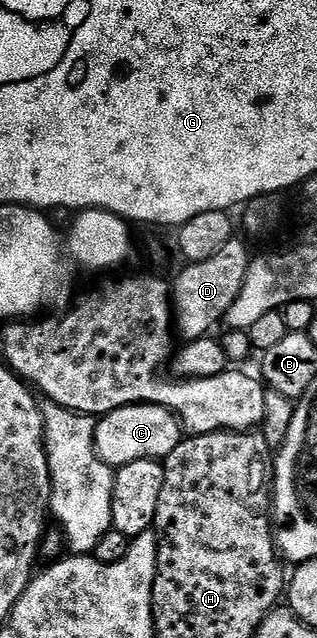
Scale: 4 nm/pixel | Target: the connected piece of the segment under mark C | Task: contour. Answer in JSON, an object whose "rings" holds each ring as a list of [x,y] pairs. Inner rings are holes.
{"rings":[[[132,403],[97,419],[95,449],[108,467],[131,465],[136,459],[163,461],[183,438],[181,420],[173,412],[154,403]]]}

